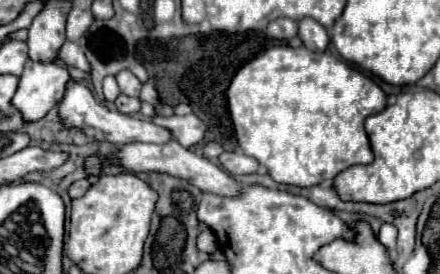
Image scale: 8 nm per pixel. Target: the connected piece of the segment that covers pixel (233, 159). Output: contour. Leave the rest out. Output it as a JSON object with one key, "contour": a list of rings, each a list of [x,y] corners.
{"contour":[[[233,150],[233,152],[223,152],[219,156],[221,166],[231,174],[231,176],[239,176],[239,174],[253,174],[257,170],[257,160],[253,160],[251,156],[245,156],[241,150]]]}

